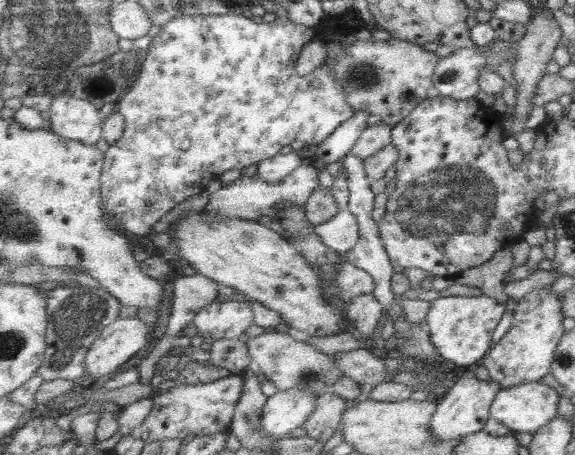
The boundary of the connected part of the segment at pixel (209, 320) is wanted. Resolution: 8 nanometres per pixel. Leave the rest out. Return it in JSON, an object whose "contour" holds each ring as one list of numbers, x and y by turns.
{"contour":[[216,300,202,308,191,324,201,337,238,339,248,327,255,324,255,316,249,302]]}

